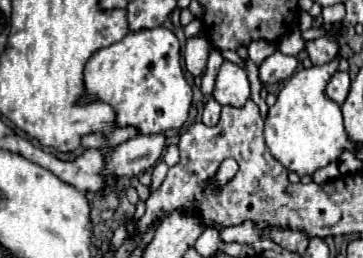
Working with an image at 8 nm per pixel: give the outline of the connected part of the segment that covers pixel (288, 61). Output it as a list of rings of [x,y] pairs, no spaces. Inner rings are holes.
[[[276,50],[272,56],[268,56],[258,66],[260,82],[264,86],[270,86],[270,84],[278,84],[282,80],[288,80],[296,72],[296,66],[298,66],[296,56],[286,56],[286,54],[282,54],[282,52]]]

